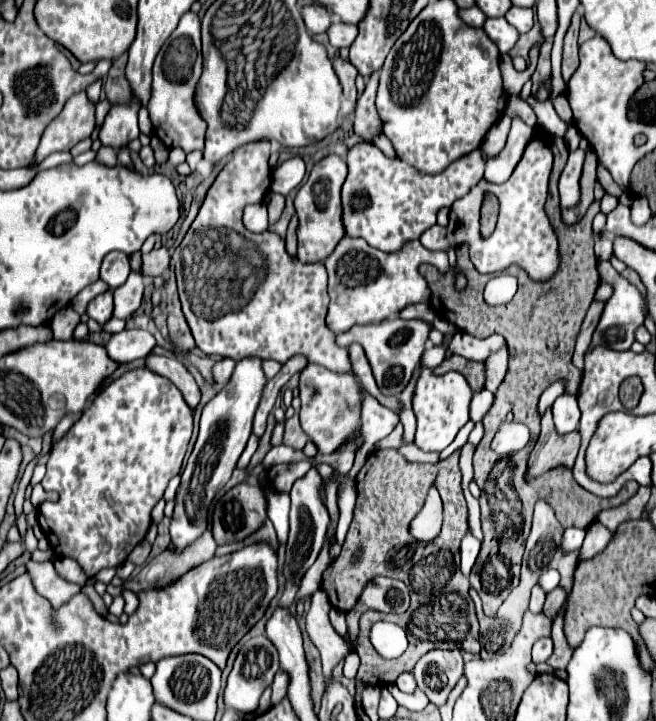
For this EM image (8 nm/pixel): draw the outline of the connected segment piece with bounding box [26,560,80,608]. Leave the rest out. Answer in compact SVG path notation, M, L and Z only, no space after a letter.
M30 560L26 564L26 572L30 574L36 592L48 598L54 608L60 608L68 598L80 592L78 584L72 584L64 580L62 576L58 576L52 562L32 562Z

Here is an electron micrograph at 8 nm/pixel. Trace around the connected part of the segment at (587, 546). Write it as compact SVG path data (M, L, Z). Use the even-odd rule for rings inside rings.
M594 522L588 526L586 530L586 540L582 544L582 556L580 556L580 562L596 556L598 552L604 550L604 546L608 546L608 542L612 540L614 532L610 532L606 526L602 526L600 522Z

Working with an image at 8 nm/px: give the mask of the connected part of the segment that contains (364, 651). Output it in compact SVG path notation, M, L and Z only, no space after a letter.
M368 610L360 616L360 632L356 638L356 652L362 660L360 672L356 676L356 704L360 704L360 692L362 688L370 686L370 684L392 684L396 680L396 676L400 672L410 672L416 664L416 660L434 648L436 642L422 642L420 638L416 638L412 632L408 634L410 646L406 650L406 654L402 654L396 660L384 660L374 652L374 646L370 644L370 626L368 626Z

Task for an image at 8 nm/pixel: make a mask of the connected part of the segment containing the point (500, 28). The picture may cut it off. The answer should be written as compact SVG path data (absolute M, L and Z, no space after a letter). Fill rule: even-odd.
M486 18L486 22L484 22L482 28L488 34L488 38L498 46L500 54L508 54L510 48L518 40L516 28L512 28L504 18Z

